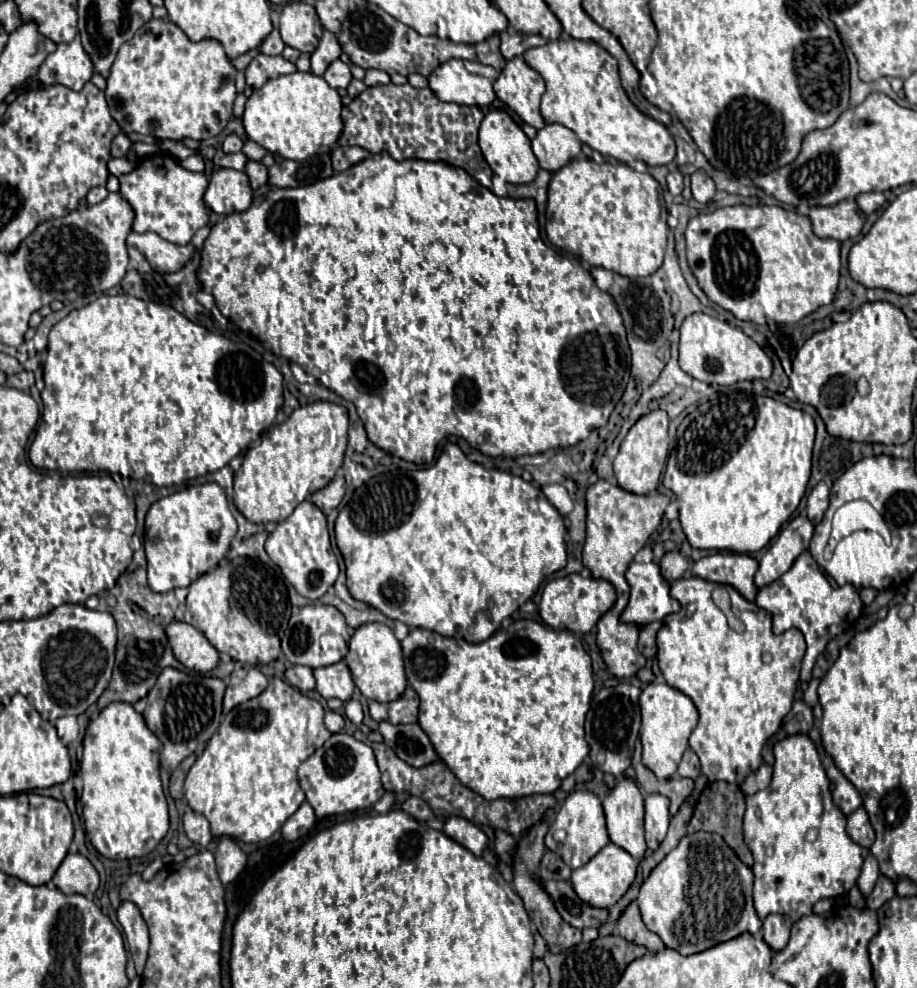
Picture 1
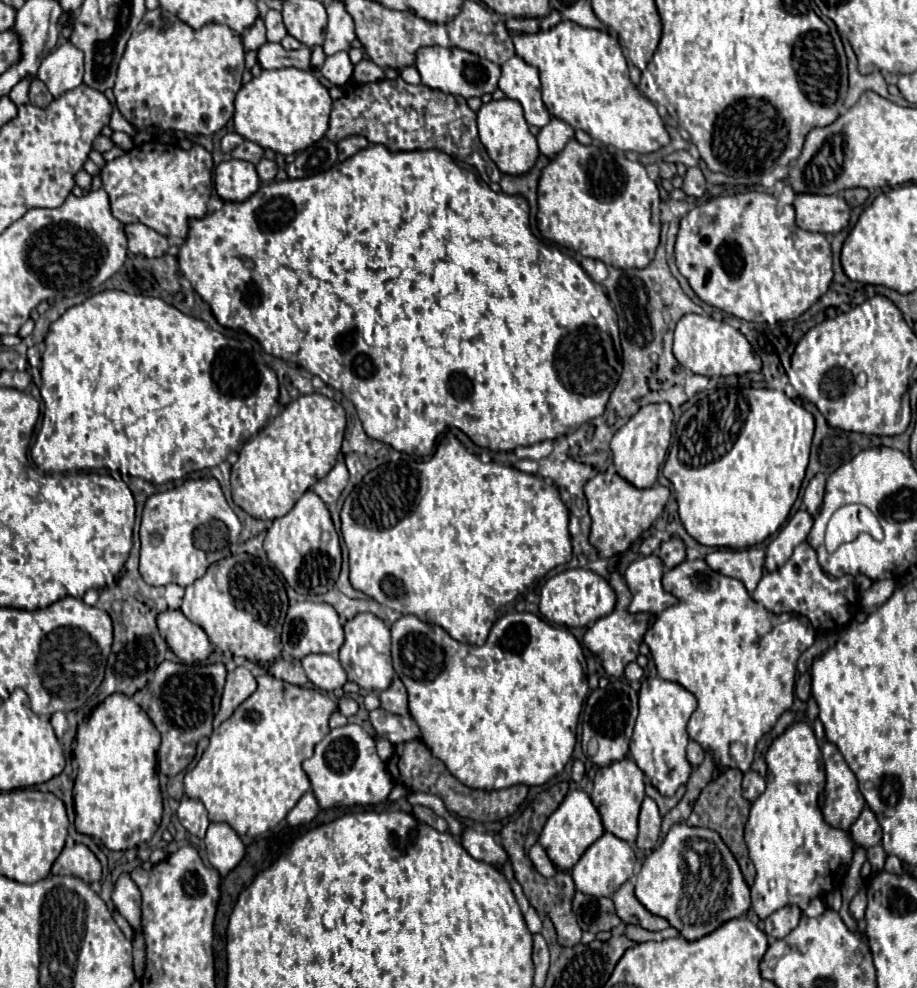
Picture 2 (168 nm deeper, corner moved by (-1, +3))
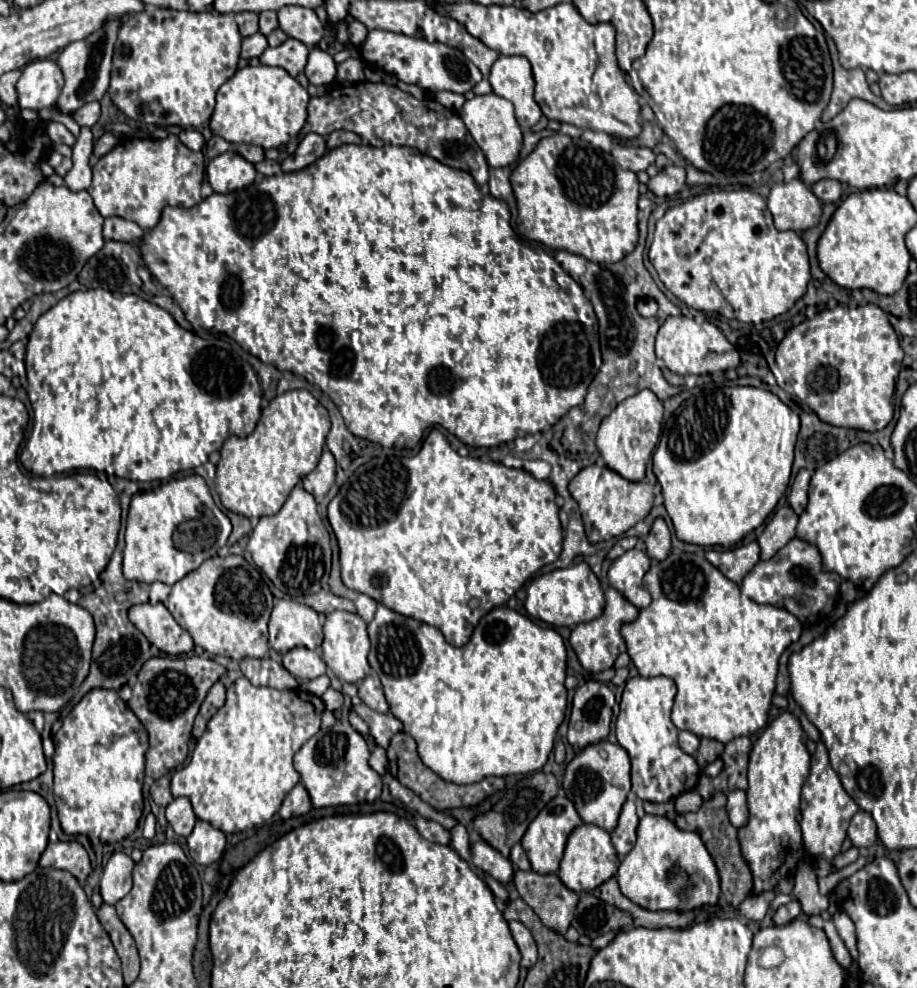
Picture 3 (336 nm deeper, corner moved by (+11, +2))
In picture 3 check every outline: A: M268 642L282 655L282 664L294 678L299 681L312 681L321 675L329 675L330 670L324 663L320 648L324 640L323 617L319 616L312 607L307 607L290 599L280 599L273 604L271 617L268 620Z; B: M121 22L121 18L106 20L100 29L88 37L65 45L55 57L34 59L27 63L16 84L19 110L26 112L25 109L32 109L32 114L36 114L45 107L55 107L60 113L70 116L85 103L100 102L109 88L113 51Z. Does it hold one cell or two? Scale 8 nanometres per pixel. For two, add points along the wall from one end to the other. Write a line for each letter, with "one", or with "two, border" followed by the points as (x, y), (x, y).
A: two, border (319, 651), (304, 646), (296, 646), (290, 648), (282, 656)
B: two, border (55, 56), (64, 80), (55, 106)

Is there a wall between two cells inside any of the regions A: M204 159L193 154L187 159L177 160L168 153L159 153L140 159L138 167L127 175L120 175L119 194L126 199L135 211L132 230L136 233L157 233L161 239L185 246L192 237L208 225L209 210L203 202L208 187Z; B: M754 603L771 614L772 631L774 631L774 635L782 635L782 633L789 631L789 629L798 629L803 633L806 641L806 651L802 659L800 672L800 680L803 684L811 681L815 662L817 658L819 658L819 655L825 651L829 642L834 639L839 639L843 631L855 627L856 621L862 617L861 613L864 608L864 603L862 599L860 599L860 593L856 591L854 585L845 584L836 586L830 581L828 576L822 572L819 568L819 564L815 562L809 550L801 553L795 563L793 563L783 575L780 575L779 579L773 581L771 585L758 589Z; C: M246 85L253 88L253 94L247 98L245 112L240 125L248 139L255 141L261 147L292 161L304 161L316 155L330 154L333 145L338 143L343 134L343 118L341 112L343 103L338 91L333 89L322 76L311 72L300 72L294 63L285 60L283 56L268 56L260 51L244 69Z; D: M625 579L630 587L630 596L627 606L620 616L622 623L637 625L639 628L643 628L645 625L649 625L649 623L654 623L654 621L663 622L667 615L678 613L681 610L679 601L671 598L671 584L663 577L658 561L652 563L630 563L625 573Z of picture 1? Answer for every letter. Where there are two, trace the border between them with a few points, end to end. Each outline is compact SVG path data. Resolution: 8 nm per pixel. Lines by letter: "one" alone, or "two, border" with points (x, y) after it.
A: two, border (178, 161), (188, 170), (204, 172)
B: one
C: two, border (297, 71), (269, 78), (259, 88), (253, 89)
D: one

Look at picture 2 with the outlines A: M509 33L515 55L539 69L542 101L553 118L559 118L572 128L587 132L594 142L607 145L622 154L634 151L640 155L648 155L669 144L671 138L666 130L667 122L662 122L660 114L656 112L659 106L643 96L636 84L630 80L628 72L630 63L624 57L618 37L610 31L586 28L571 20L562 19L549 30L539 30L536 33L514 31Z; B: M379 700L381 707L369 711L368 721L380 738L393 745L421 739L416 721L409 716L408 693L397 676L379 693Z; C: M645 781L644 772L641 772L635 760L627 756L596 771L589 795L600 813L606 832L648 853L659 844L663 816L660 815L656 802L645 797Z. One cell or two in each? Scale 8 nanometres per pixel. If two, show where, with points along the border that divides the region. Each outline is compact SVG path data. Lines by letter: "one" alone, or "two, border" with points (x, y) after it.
A: one
B: two, border (381, 707), (397, 715), (408, 715)
C: two, border (645, 797), (639, 808), (637, 833), (632, 842), (633, 844)

